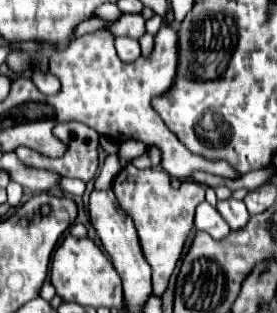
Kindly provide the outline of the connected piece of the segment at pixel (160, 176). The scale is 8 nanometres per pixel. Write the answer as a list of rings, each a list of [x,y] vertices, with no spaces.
[[[127,165],[115,177],[113,191],[121,209],[127,211],[135,223],[143,255],[153,269],[153,289],[165,289],[181,257],[185,237],[193,229],[195,207],[205,201],[205,187],[195,181],[183,181],[181,187],[175,189],[163,169],[135,169]]]

